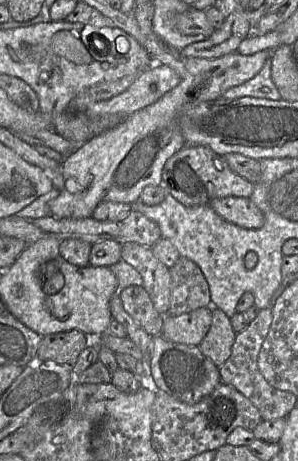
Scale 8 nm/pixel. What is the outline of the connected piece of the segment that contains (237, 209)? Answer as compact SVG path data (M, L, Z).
M216 198L208 205L224 220L245 229L260 229L265 223L263 212L249 198Z

